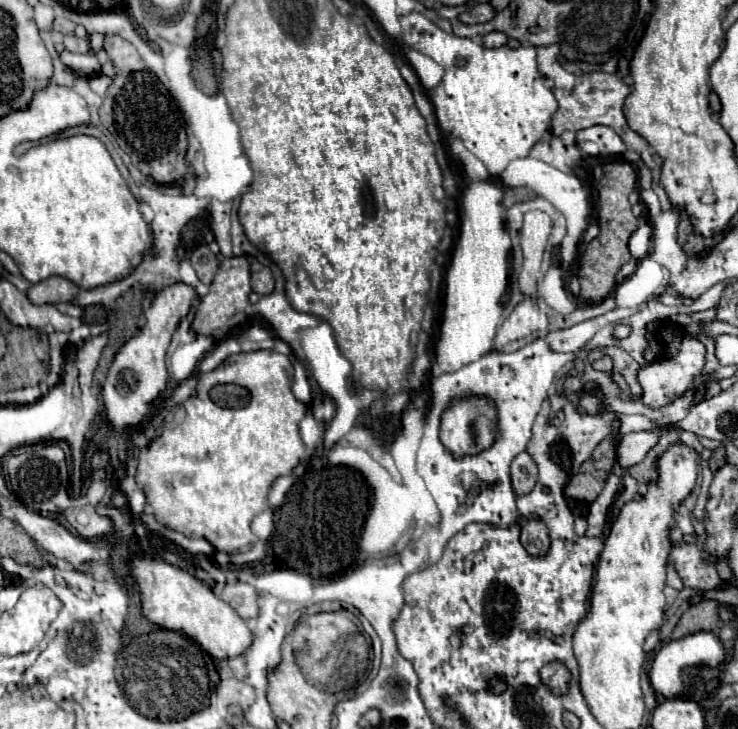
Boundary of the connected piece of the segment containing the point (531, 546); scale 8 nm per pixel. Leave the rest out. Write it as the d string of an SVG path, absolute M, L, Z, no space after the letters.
M532 519L526 521L522 525L522 535L520 541L524 545L524 549L532 555L532 557L544 557L550 549L550 537L548 537L548 529L540 519Z

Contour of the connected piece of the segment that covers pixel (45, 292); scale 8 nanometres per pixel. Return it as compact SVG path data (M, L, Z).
M48 277L28 289L28 299L36 305L42 303L60 303L76 297L80 287L66 277Z

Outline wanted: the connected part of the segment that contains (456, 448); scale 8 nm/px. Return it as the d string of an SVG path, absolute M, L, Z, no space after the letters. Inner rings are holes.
M468 395L452 399L446 411L442 413L440 441L454 457L482 453L484 449L488 449L488 445L492 445L492 441L496 441L496 437L498 437L498 413L488 397Z

